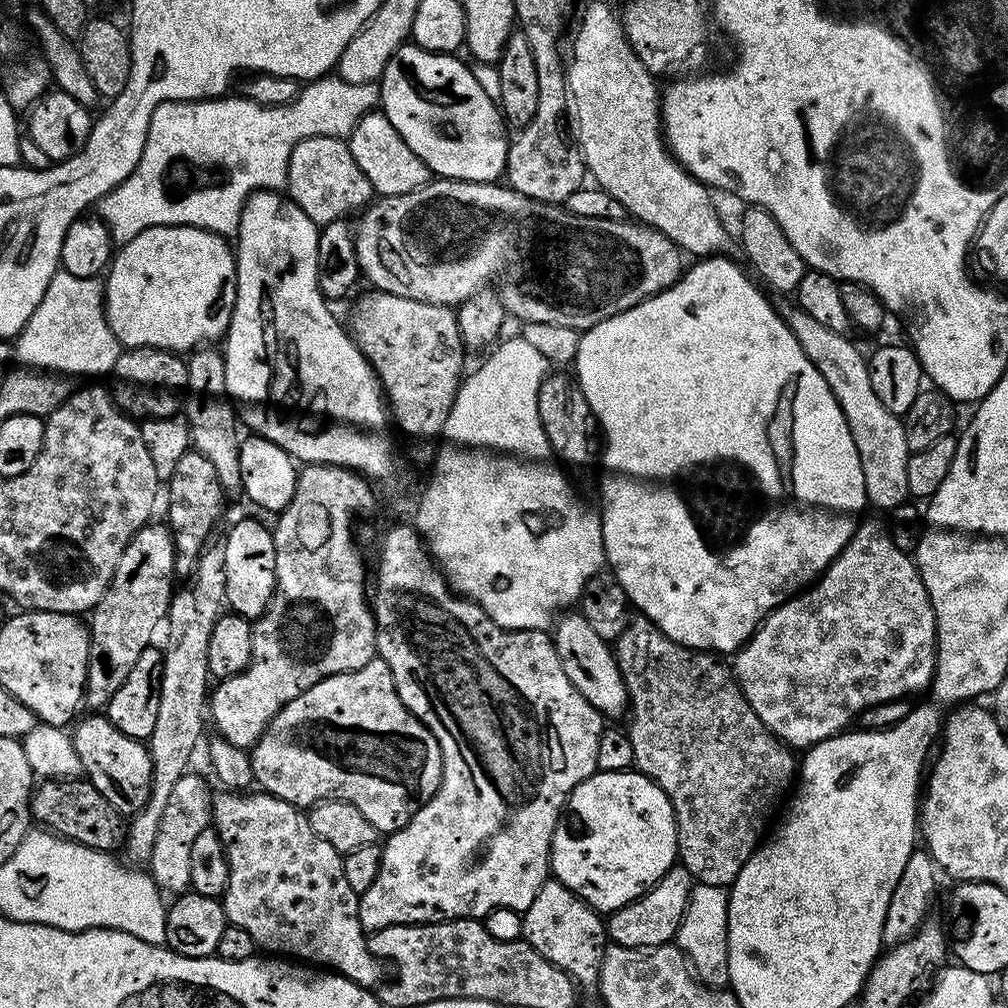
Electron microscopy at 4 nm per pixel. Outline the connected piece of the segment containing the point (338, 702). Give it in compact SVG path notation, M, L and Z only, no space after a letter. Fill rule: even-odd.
M379 658L353 672L334 674L310 686L298 698L286 702L250 749L252 779L269 796L290 802L301 810L321 800L350 802L362 810L377 833L391 834L404 828L410 818L440 789L444 763L434 734L398 698L394 674Z

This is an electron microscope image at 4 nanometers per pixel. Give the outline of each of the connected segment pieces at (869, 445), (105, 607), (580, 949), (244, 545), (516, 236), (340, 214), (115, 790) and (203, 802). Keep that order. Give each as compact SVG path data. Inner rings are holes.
M792 306L786 312L786 319L794 338L798 338L798 346L806 350L806 358L814 362L818 374L826 378L826 386L834 394L846 422L850 426L850 434L854 438L854 446L858 446L858 458L862 462L862 478L864 494L869 505L891 510L909 499L906 482L906 466L910 455L906 446L906 430L901 417L890 414L886 406L874 394L874 385L870 383L870 370L865 353L856 349L852 338L842 334L834 334L834 330L826 330L810 314L806 314L799 306Z
M149 522L130 538L126 550L122 550L122 558L118 560L118 567L114 570L114 578L102 594L95 608L91 609L92 621L87 621L88 630L88 673L84 683L83 703L88 704L89 709L107 709L110 698L114 698L118 686L126 682L130 670L134 670L134 662L138 662L142 650L146 650L153 643L152 635L156 627L165 623L168 615L168 607L174 595L172 580L176 576L176 545L172 542L172 533L168 531L163 523Z
M549 878L522 915L524 941L534 946L534 950L538 950L546 962L571 976L581 989L597 987L606 947L606 924L601 913L589 906L581 896L571 892L560 880Z
M240 520L222 540L226 558L227 607L237 616L245 616L255 622L268 609L272 596L276 593L276 555L274 538L269 525L256 520Z
M436 178L431 182L415 188L412 192L397 196L381 196L373 199L363 209L364 217L354 228L356 242L356 257L363 279L369 280L373 289L390 294L398 294L402 298L414 298L431 304L446 304L459 306L465 300L483 292L489 287L491 280L496 280L500 301L504 303L505 313L514 315L520 322L533 324L534 322L550 322L550 326L566 326L575 330L593 328L598 322L610 318L619 312L630 310L643 300L649 300L658 292L665 292L671 284L675 284L682 275L680 259L682 253L670 238L666 238L655 228L649 228L639 222L625 222L624 220L603 220L602 218L578 218L578 214L570 214L567 207L558 204L543 204L540 200L526 198L500 182L479 184L473 180L450 180Z
M339 136L306 138L294 146L288 167L287 195L317 226L343 220L357 208L363 209L373 199L370 178L362 174L354 154L350 154L347 139Z
M88 715L92 716L86 717L80 725L77 723L70 732L74 750L81 759L83 775L121 814L141 812L152 792L152 759L147 743L122 734L122 730L109 722L107 715Z
M185 774L178 778L178 782L174 782L174 790L170 790L166 810L162 810L158 838L154 838L154 850L146 865L156 887L165 893L183 894L191 889L190 845L197 840L198 834L202 834L202 830L212 824L212 802L208 784L202 777L192 775Z

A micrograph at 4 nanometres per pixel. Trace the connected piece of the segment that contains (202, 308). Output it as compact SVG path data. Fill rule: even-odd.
M163 224L142 230L138 238L119 245L103 281L105 320L125 349L164 348L187 354L201 346L223 341L236 305L236 254L233 245L216 232L185 224Z

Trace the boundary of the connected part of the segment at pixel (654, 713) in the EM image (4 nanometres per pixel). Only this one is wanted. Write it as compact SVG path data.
M637 615L626 626L626 630L614 642L614 651L616 661L622 674L622 682L628 691L628 726L626 733L633 747L633 765L635 771L642 773L643 776L649 776L655 784L670 798L670 806L676 815L676 847L678 849L678 860L684 869L692 876L696 884L705 884L706 886L718 886L727 889L738 878L742 866L760 847L765 839L764 827L768 824L768 819L776 812L776 807L780 804L780 799L784 796L784 791L788 787L791 789L794 784L794 777L798 772L798 764L794 759L793 753L781 742L781 740L771 732L754 714L750 702L744 697L744 691L740 688L740 683L736 680L733 669L723 664L719 655L711 652L702 652L698 648L687 648L678 642L674 642L654 622L650 622L646 617Z

